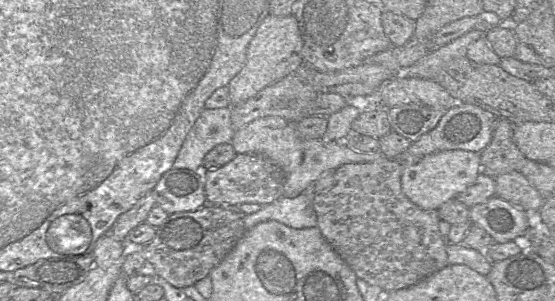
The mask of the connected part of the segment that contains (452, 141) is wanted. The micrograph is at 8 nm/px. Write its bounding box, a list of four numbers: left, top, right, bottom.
[395,103,495,164]

